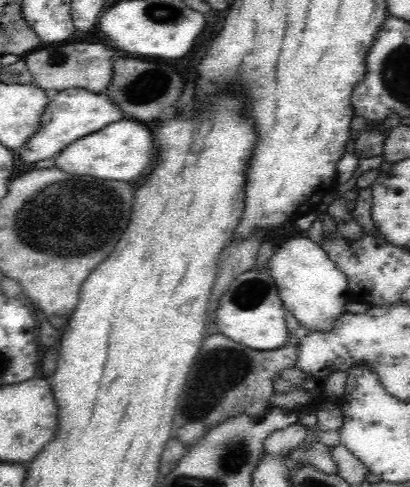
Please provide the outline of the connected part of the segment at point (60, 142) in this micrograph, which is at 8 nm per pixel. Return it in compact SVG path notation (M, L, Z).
M70 88L51 94L49 103L48 109L43 113L39 130L27 141L23 149L16 152L20 155L22 163L36 163L42 159L54 158L76 139L82 139L90 133L96 133L96 129L124 119L120 107L116 107L108 97L90 93L82 88Z

